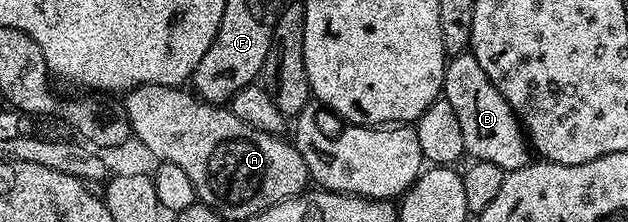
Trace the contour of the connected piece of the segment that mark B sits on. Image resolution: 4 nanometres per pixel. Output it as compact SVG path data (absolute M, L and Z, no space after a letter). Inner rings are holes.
M472 53L454 55L445 64L443 97L455 109L459 130L463 133L465 155L479 162L499 165L506 173L528 167L531 162L531 147L521 126L521 120L507 105L503 93L483 73L479 61Z

